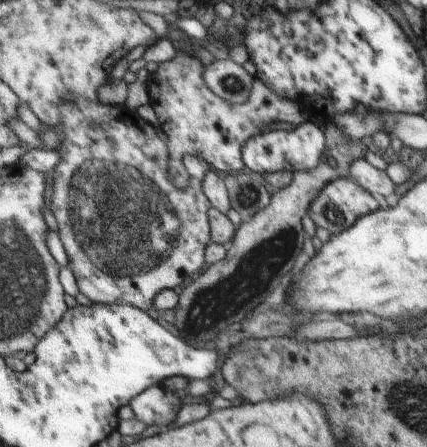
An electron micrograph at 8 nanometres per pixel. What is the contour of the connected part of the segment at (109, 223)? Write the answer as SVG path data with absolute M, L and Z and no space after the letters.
M77 99L76 103L73 101L65 101L61 105L61 113L63 113L63 137L65 137L64 144L60 151L63 159L59 165L54 168L53 172L53 199L51 199L51 210L56 217L60 226L60 235L62 236L65 247L71 255L70 269L75 273L79 281L81 292L92 300L94 303L101 304L125 304L135 305L140 309L149 311L155 303L157 295L162 290L171 289L179 290L185 287L186 284L191 283L193 279L197 279L197 275L201 275L201 271L205 271L205 251L208 251L209 245L213 244L211 239L211 223L209 223L209 209L212 207L207 195L204 191L205 175L212 170L209 163L199 159L194 155L184 155L182 157L183 167L189 175L189 185L187 189L177 189L171 179L169 179L169 139L165 135L165 131L161 127L153 127L147 123L145 119L141 118L141 111L130 111L125 104L117 105L113 103L97 103L91 99Z

